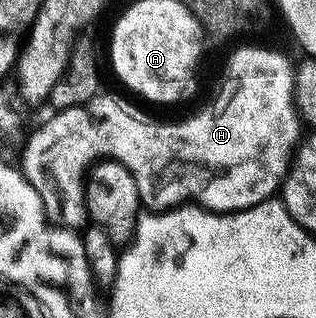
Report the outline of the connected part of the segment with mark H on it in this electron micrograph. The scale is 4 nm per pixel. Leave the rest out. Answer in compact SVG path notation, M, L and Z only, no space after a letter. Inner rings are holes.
M238 48L226 60L227 80L223 82L222 89L218 92L218 97L211 102L210 108L203 112L198 112L195 116L190 116L187 120L182 120L179 124L161 124L158 120L153 120L150 116L141 116L134 108L129 108L122 100L117 100L114 96L99 94L92 97L80 108L63 108L53 113L51 120L46 120L34 133L32 131L25 137L24 147L21 149L22 164L20 171L26 177L26 181L37 190L46 205L47 213L58 212L57 223L71 230L78 230L87 223L86 214L86 178L91 168L103 160L115 160L117 164L123 164L132 174L136 182L136 190L141 207L146 210L153 210L161 214L169 209L185 205L187 201L191 205L199 208L207 208L211 214L220 212L232 212L241 214L246 208L257 208L260 202L271 199L281 189L282 181L285 180L287 172L290 170L292 157L300 143L298 128L300 129L300 117L298 109L294 106L294 73L295 65L290 65L290 60L286 56L281 56L278 52L273 52L270 48Z

